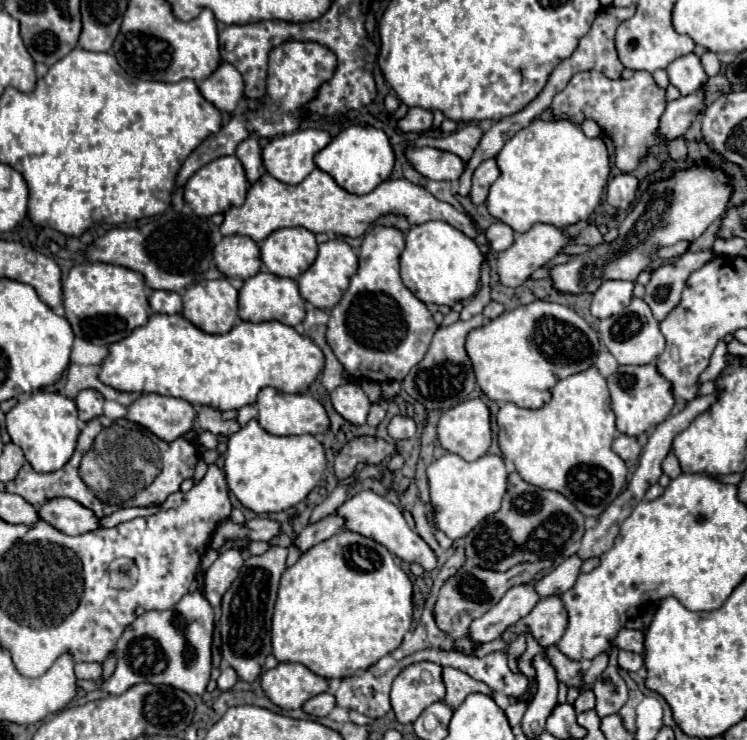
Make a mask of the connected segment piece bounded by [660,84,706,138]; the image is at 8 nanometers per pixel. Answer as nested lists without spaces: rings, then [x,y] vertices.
[[[702,84],[696,92],[670,102],[660,118],[660,134],[666,138],[684,136],[694,118],[704,110],[704,96],[706,84]]]

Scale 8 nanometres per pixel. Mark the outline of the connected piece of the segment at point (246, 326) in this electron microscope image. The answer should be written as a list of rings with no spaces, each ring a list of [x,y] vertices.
[[[152,314],[146,326],[136,328],[130,336],[108,346],[108,356],[100,364],[98,378],[118,392],[162,394],[184,398],[196,406],[214,406],[218,410],[238,410],[248,404],[256,404],[258,392],[266,386],[276,390],[298,394],[304,392],[324,368],[324,354],[310,340],[300,336],[292,326],[280,322],[240,322],[226,334],[206,334],[196,328],[182,314]]]

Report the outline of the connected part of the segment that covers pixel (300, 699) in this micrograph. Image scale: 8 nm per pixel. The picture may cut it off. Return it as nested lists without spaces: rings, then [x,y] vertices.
[[[280,662],[276,668],[266,670],[260,678],[266,696],[280,708],[300,708],[312,696],[328,690],[328,680],[308,670],[304,664]]]

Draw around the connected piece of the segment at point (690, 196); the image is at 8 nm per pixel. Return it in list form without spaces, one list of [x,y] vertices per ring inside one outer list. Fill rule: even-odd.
[[[706,162],[676,170],[666,180],[652,182],[620,224],[620,238],[614,244],[600,244],[590,252],[574,256],[568,264],[552,268],[554,288],[568,294],[592,294],[604,280],[636,282],[636,276],[650,264],[660,246],[670,246],[680,240],[696,240],[712,222],[720,220],[730,198],[730,176],[722,168],[714,168]]]

